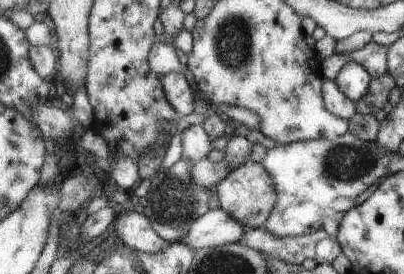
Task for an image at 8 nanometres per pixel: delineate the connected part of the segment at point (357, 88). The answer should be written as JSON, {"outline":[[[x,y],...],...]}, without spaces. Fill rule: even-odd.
{"outline":[[[351,60],[346,61],[343,67],[338,69],[334,79],[335,85],[353,103],[356,103],[367,91],[370,81],[370,73],[367,73],[367,70],[359,65],[359,62]]]}

